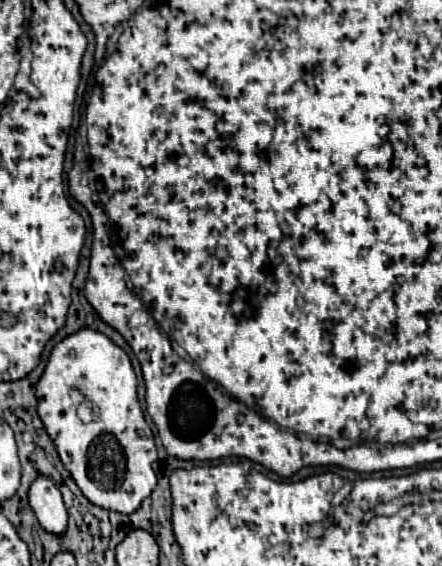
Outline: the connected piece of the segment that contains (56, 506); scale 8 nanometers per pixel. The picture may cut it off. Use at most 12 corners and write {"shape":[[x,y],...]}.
{"shape":[[39,474],[29,504],[53,534],[67,528],[67,508],[57,484]]}

